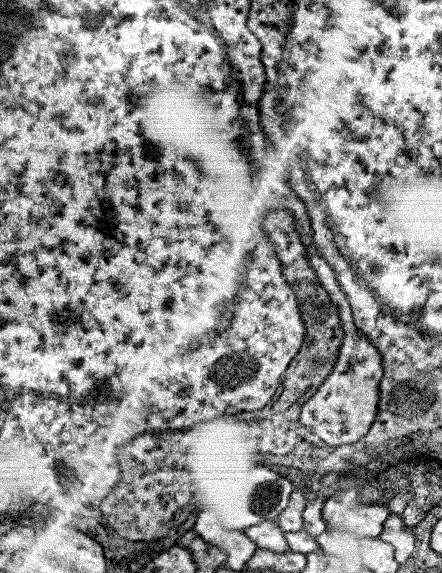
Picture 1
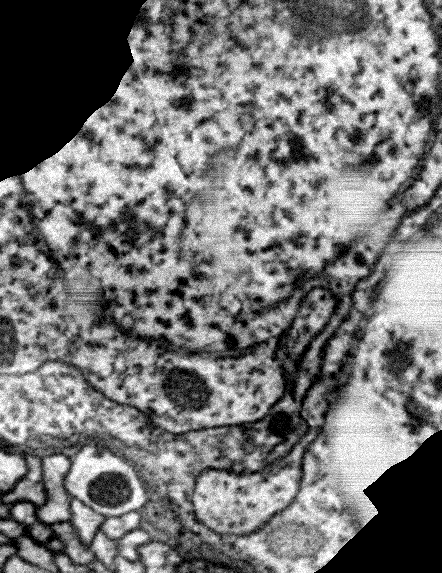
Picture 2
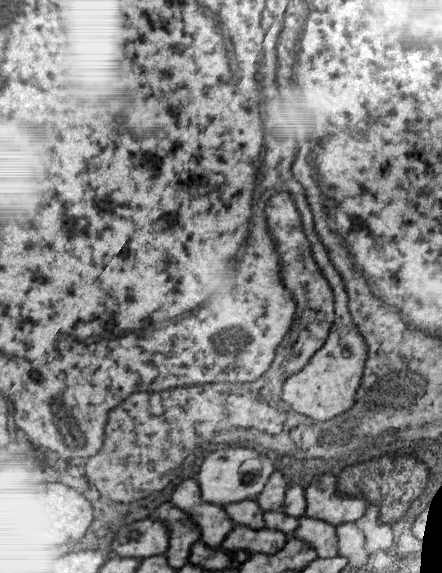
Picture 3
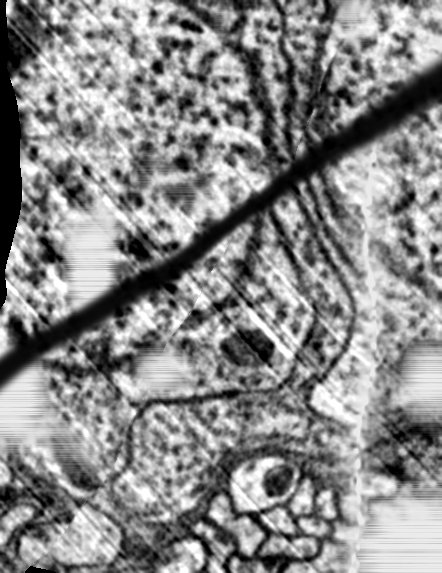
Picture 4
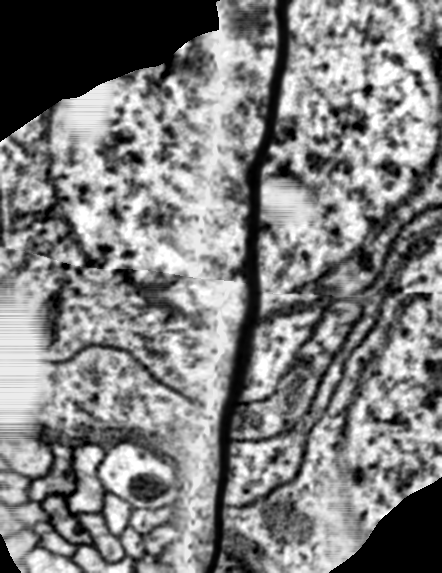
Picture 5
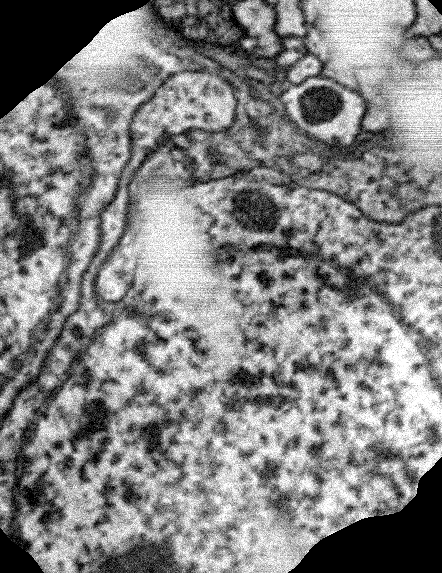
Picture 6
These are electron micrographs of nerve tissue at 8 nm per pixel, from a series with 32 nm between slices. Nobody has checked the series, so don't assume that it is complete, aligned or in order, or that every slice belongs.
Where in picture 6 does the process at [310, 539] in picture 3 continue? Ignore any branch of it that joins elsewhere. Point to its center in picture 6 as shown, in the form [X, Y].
[291, 18]

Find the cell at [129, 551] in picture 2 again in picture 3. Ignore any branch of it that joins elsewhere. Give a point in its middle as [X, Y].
[294, 505]

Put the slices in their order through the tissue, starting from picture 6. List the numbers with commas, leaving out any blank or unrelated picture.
6, 2, 1, 5, 4, 3

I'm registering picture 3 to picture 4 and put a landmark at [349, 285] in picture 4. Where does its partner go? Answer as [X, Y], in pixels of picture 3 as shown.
[335, 285]

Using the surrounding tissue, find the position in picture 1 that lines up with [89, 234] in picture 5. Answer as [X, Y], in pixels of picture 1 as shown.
[43, 380]

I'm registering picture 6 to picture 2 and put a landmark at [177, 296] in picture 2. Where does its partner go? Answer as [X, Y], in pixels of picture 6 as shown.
[276, 302]

